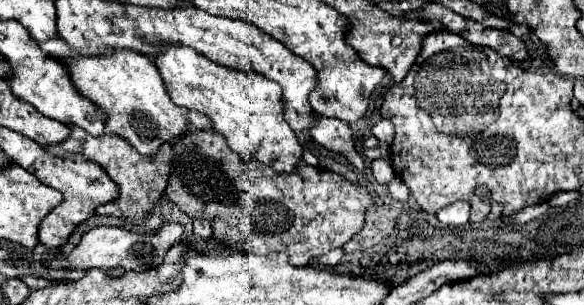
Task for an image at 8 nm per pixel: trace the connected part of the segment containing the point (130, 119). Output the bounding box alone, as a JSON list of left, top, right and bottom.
[40,38,212,156]

